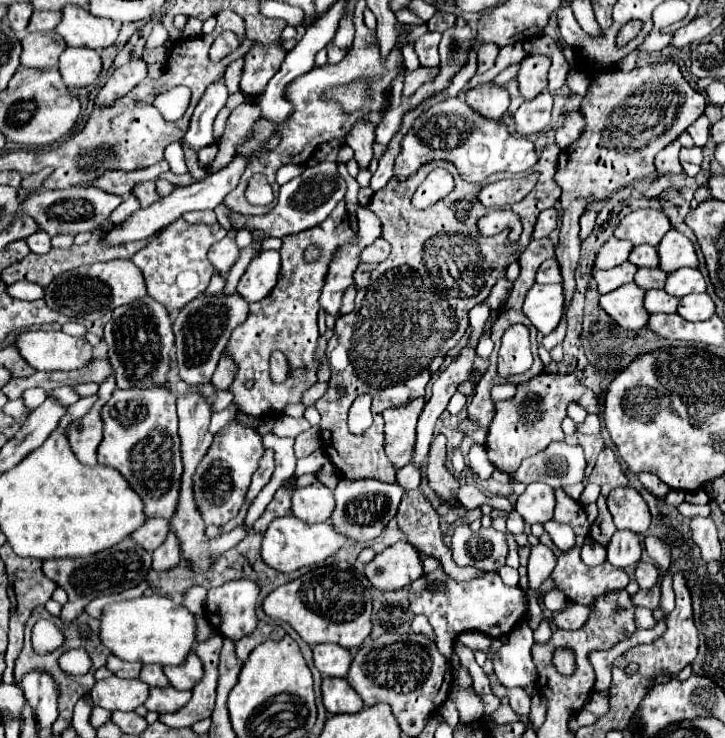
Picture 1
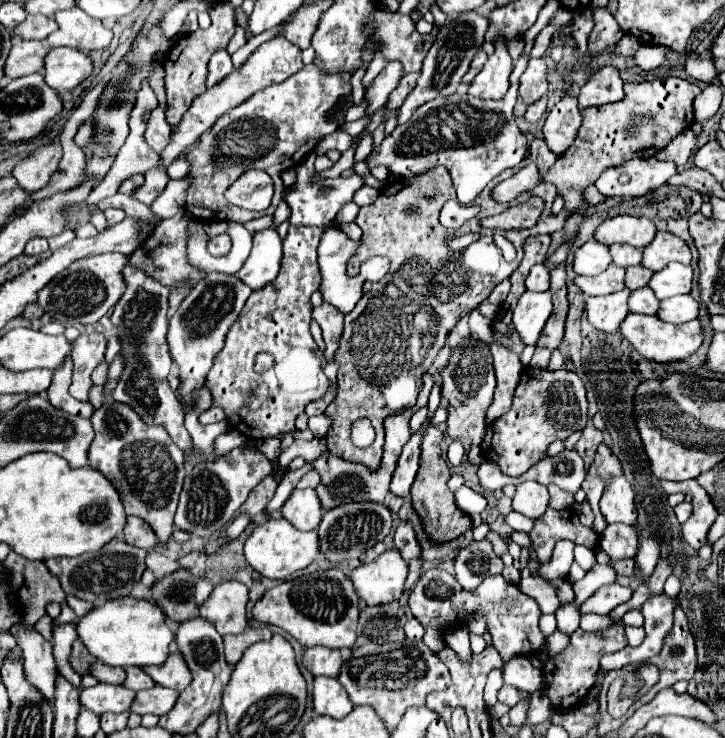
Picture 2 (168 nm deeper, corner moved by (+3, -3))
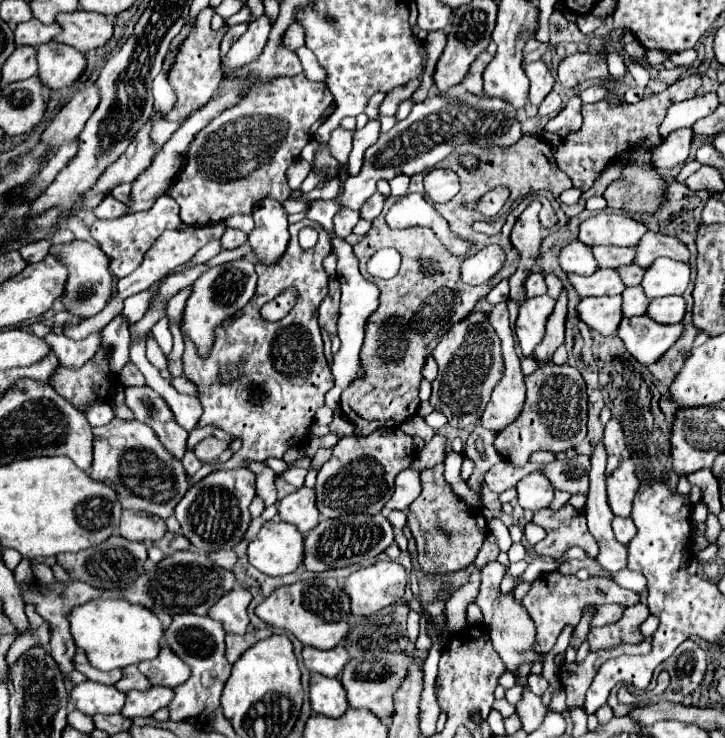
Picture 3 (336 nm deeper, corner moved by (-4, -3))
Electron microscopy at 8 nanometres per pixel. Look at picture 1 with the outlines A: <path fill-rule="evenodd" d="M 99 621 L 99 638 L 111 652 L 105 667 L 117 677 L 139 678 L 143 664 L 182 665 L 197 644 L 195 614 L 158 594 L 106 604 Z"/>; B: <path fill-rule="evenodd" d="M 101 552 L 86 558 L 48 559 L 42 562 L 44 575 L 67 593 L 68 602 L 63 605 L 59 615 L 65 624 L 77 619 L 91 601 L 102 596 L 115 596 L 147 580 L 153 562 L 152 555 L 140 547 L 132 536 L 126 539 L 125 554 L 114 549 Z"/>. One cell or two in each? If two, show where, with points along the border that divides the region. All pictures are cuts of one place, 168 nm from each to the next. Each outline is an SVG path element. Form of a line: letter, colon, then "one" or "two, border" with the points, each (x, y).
A: two, border (111, 654), (113, 653), (124, 660), (143, 663)
B: one

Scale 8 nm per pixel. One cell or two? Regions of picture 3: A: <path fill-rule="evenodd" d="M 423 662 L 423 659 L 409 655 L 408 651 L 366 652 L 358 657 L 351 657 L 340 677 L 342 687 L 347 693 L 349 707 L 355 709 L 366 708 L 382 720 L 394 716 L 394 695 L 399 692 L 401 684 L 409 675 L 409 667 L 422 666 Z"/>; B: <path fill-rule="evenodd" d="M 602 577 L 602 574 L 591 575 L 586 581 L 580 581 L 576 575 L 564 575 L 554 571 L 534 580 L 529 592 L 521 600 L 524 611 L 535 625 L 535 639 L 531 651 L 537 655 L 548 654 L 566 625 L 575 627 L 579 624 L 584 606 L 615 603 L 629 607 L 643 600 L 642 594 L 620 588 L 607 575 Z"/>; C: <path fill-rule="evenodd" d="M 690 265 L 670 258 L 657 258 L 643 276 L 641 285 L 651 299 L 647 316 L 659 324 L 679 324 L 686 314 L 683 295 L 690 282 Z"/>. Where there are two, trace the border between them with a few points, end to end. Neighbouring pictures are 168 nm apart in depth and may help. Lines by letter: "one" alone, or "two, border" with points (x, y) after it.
A: one
B: one
C: two, border (680, 295), (672, 294), (651, 299)

